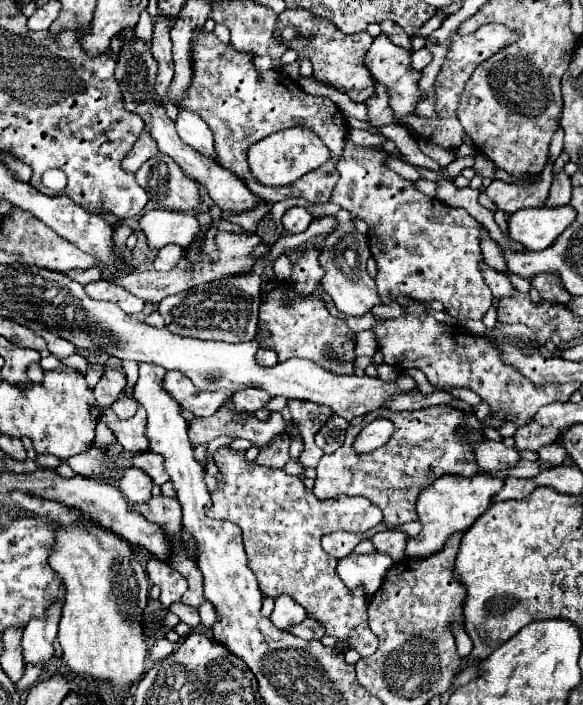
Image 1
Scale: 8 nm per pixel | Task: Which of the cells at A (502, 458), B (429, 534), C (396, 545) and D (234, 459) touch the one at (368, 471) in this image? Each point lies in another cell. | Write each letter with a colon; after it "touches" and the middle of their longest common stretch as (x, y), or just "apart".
A: touches (474, 453)
B: touches (433, 481)
C: touches (381, 531)
D: touches (354, 495)

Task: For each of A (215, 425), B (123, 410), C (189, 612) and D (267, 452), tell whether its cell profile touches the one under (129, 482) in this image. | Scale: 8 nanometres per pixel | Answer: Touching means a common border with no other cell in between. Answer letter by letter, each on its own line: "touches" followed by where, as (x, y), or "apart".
A: apart
B: apart
C: apart
D: apart

